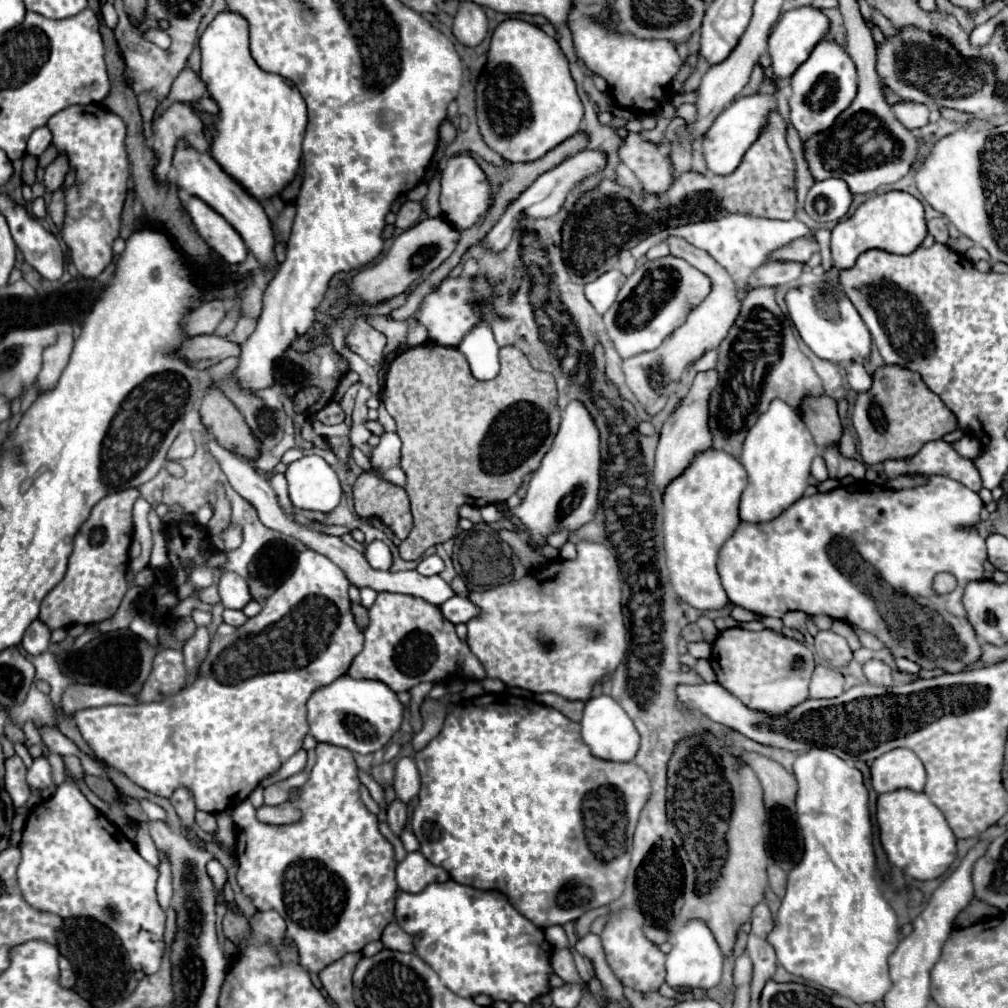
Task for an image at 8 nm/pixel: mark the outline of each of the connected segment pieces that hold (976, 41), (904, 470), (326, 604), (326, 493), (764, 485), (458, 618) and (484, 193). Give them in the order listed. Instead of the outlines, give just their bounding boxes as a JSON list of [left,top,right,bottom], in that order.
[[970,18,998,46],[884,440,982,492],[68,550,364,812],[286,454,342,512],[740,400,820,524],[440,598,480,624],[440,154,492,230]]

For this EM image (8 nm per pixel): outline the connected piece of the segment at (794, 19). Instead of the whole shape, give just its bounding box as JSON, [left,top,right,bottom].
[768,6,830,78]

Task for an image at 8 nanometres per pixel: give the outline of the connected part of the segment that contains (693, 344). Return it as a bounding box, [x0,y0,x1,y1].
[624,236,740,416]

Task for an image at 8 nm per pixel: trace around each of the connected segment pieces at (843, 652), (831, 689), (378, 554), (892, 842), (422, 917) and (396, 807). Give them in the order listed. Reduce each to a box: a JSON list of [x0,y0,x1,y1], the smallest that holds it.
[[816,630,852,668],[810,666,844,698],[364,540,392,570],[878,790,956,880],[396,880,552,1004],[388,800,406,836]]

